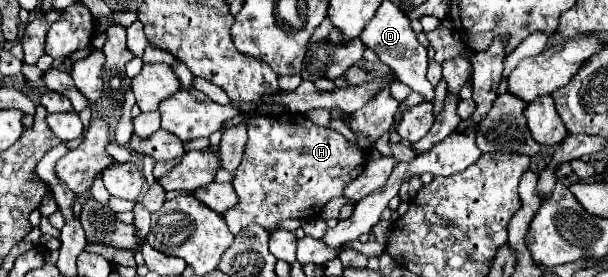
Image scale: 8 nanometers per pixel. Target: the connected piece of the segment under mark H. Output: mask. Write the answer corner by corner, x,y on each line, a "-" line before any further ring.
385,87
369,99
369,103
351,113
347,127
357,135
357,145
337,131
315,125
305,115
283,113
251,117
247,123
249,139
233,181
239,201
237,207
225,213
229,231
237,235
249,223
259,223
267,231
273,231
275,225
285,219
315,219
325,203
343,195
345,185
365,169
367,149
391,129
397,107
399,101
395,101
389,87

